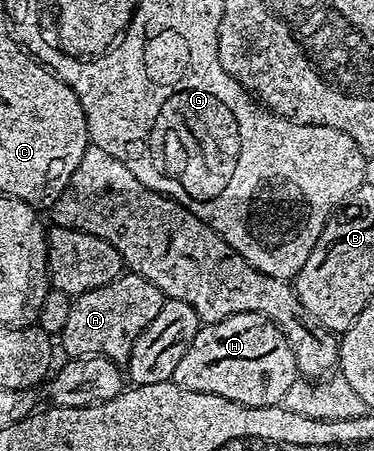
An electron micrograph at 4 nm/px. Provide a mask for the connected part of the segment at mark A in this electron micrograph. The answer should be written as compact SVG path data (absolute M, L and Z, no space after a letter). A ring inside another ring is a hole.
M136 274L116 276L107 286L87 290L81 296L72 297L66 325L59 335L59 344L65 347L65 356L107 356L124 362L129 359L135 338L155 322L167 297L150 280Z

